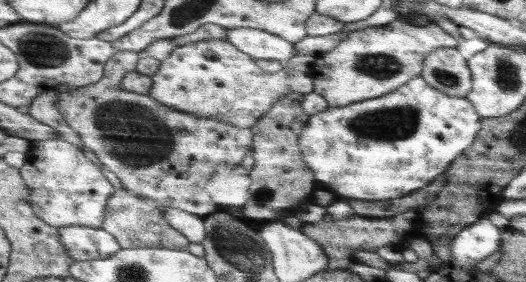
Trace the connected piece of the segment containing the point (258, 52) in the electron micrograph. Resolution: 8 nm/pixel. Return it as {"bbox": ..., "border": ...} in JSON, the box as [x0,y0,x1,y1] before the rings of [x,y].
{"bbox":[226,28,296,63],"border":[[[234,28],[226,32],[226,41],[229,41],[242,53],[250,55],[255,61],[276,60],[283,63],[296,56],[294,44],[282,37],[256,28]]]}

